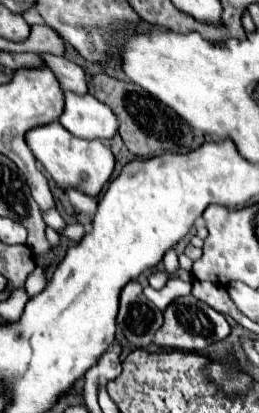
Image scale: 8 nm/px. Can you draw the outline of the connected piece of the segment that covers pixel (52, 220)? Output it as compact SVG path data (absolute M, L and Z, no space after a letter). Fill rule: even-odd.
M55 208L45 211L43 213L43 220L48 227L56 231L58 231L58 228L66 227L66 222Z

